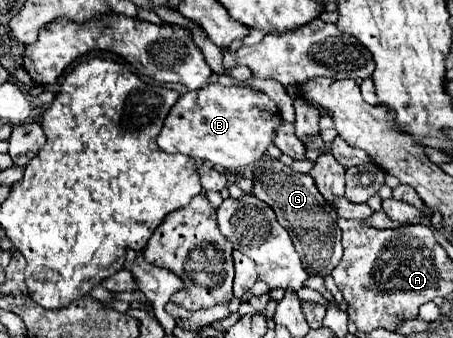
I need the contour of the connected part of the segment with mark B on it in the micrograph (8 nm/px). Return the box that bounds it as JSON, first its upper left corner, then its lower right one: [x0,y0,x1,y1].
[157,83,283,171]

